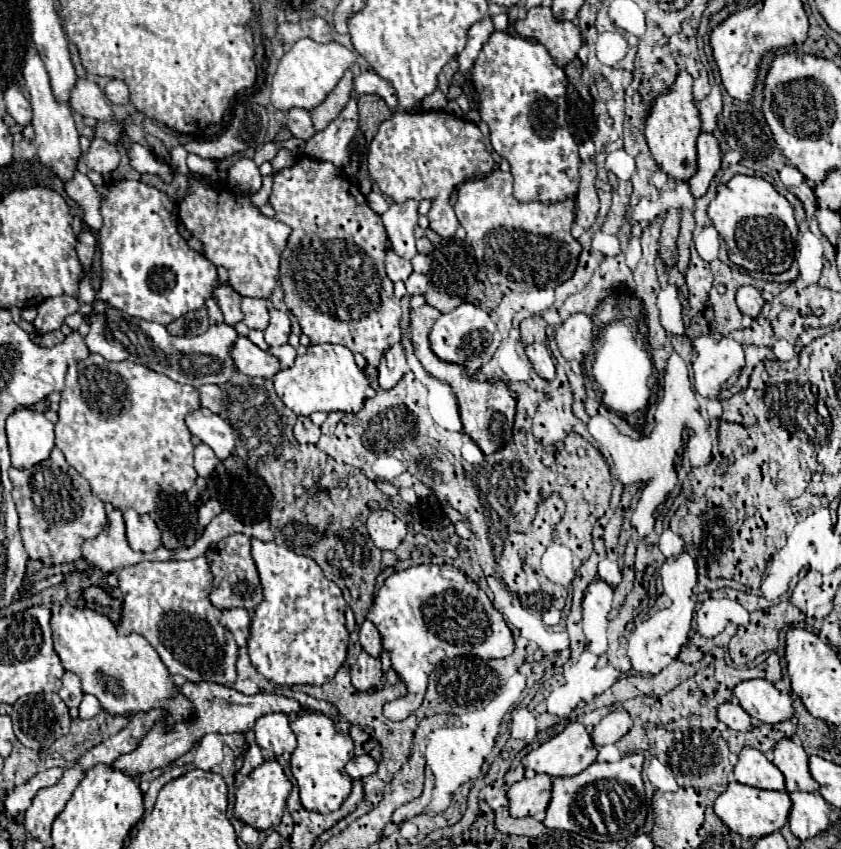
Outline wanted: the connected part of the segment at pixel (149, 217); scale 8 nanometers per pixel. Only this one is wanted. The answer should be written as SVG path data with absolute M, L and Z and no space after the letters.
M118 181L118 183L112 183L110 187L108 185L102 185L100 187L100 191L106 195L106 203L102 205L102 215L104 215L104 227L100 229L100 233L98 233L98 241L100 241L100 251L102 251L102 282L100 289L96 292L95 300L102 299L102 301L108 301L110 306L116 307L116 309L122 309L124 313L128 313L128 315L132 315L132 317L140 317L140 319L146 319L146 321L156 321L156 323L160 323L160 325L168 325L170 321L174 321L174 319L178 319L178 317L182 317L184 313L188 313L188 311L196 311L196 309L200 309L200 307L204 307L204 303L206 303L206 299L214 299L216 303L218 303L218 307L220 307L220 311L222 311L222 315L224 315L224 323L226 325L236 325L238 321L242 321L244 319L244 313L242 313L242 309L240 309L240 295L230 287L230 285L222 285L222 283L216 283L216 267L202 255L202 253L198 253L198 251L194 251L194 249L190 249L188 247L188 243L180 237L180 233L178 233L178 211L174 202L172 202L166 193L162 193L162 191L158 191L158 189L154 189L154 187L148 187L146 183L142 183L142 181Z

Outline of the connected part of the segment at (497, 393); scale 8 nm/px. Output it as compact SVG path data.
M428 303L410 311L410 339L414 345L414 355L418 357L418 361L422 363L428 375L446 381L454 389L454 395L460 407L462 433L466 433L482 449L484 455L492 455L512 439L512 427L514 427L514 415L516 415L516 393L502 379L480 381L480 379L474 379L474 375L470 375L464 365L438 359L436 353L430 349L430 341L428 341L428 333L438 317L440 317L440 311L430 307Z

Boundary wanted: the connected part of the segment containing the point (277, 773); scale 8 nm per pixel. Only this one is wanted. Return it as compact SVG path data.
M264 761L248 777L244 777L240 789L236 791L234 817L240 819L244 825L252 825L258 831L266 831L270 827L276 827L282 821L290 789L292 789L292 783L284 775L282 767L276 761Z

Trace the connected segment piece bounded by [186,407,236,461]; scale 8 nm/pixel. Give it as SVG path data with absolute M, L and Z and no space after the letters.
M202 407L186 417L186 425L194 437L198 437L216 453L220 461L224 461L234 453L236 435L220 415Z

